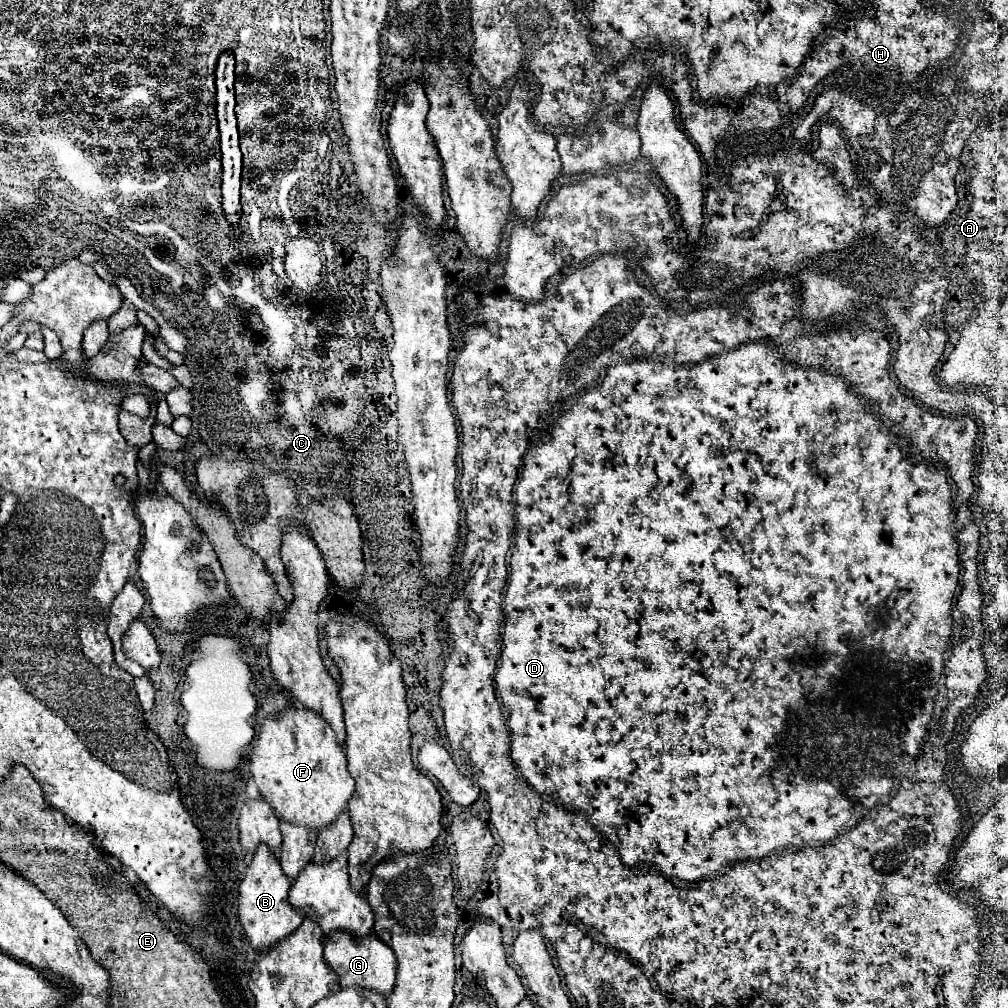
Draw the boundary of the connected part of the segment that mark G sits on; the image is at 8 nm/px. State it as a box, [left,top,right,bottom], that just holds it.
[324,932,396,994]

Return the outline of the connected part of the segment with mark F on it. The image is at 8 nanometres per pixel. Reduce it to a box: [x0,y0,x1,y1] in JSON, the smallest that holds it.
[250,706,354,832]

